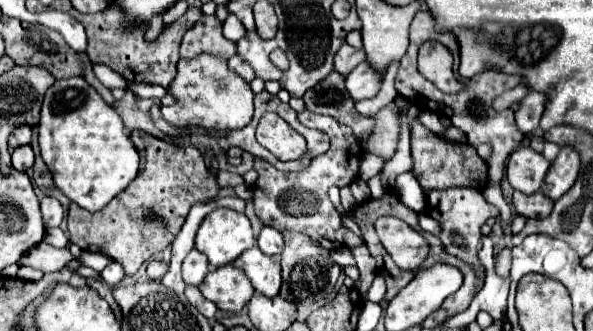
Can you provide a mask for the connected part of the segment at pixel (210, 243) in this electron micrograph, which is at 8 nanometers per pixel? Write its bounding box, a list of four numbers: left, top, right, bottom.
[196,208,256,268]

